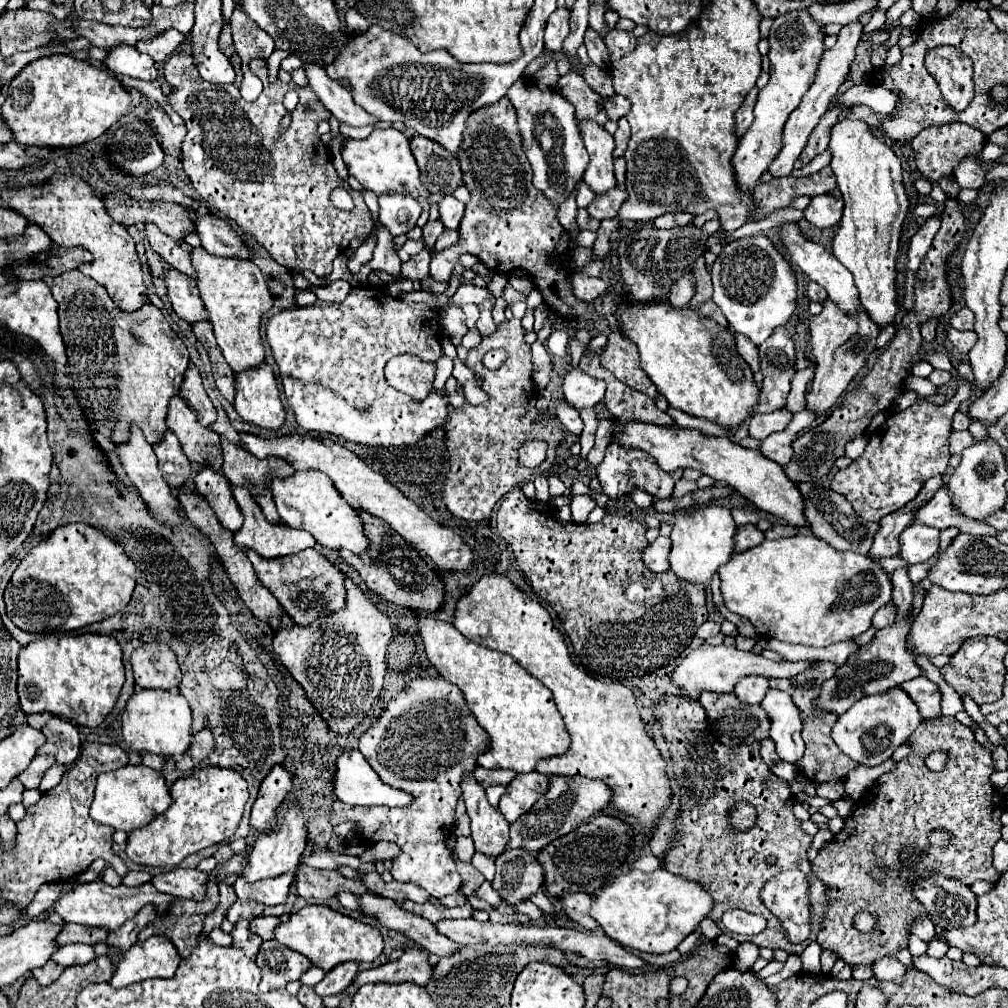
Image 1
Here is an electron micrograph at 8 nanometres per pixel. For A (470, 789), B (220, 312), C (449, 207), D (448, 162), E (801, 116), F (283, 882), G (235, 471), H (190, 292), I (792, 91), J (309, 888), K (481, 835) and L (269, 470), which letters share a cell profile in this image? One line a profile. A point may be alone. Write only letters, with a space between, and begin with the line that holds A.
A K
B
C
D
E
F
G L
H
I
J

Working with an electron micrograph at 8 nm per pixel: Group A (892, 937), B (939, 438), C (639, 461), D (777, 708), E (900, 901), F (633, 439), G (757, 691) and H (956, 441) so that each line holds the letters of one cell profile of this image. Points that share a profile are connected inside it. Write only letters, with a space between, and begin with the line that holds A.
A E
B
C
D
F
G
H

